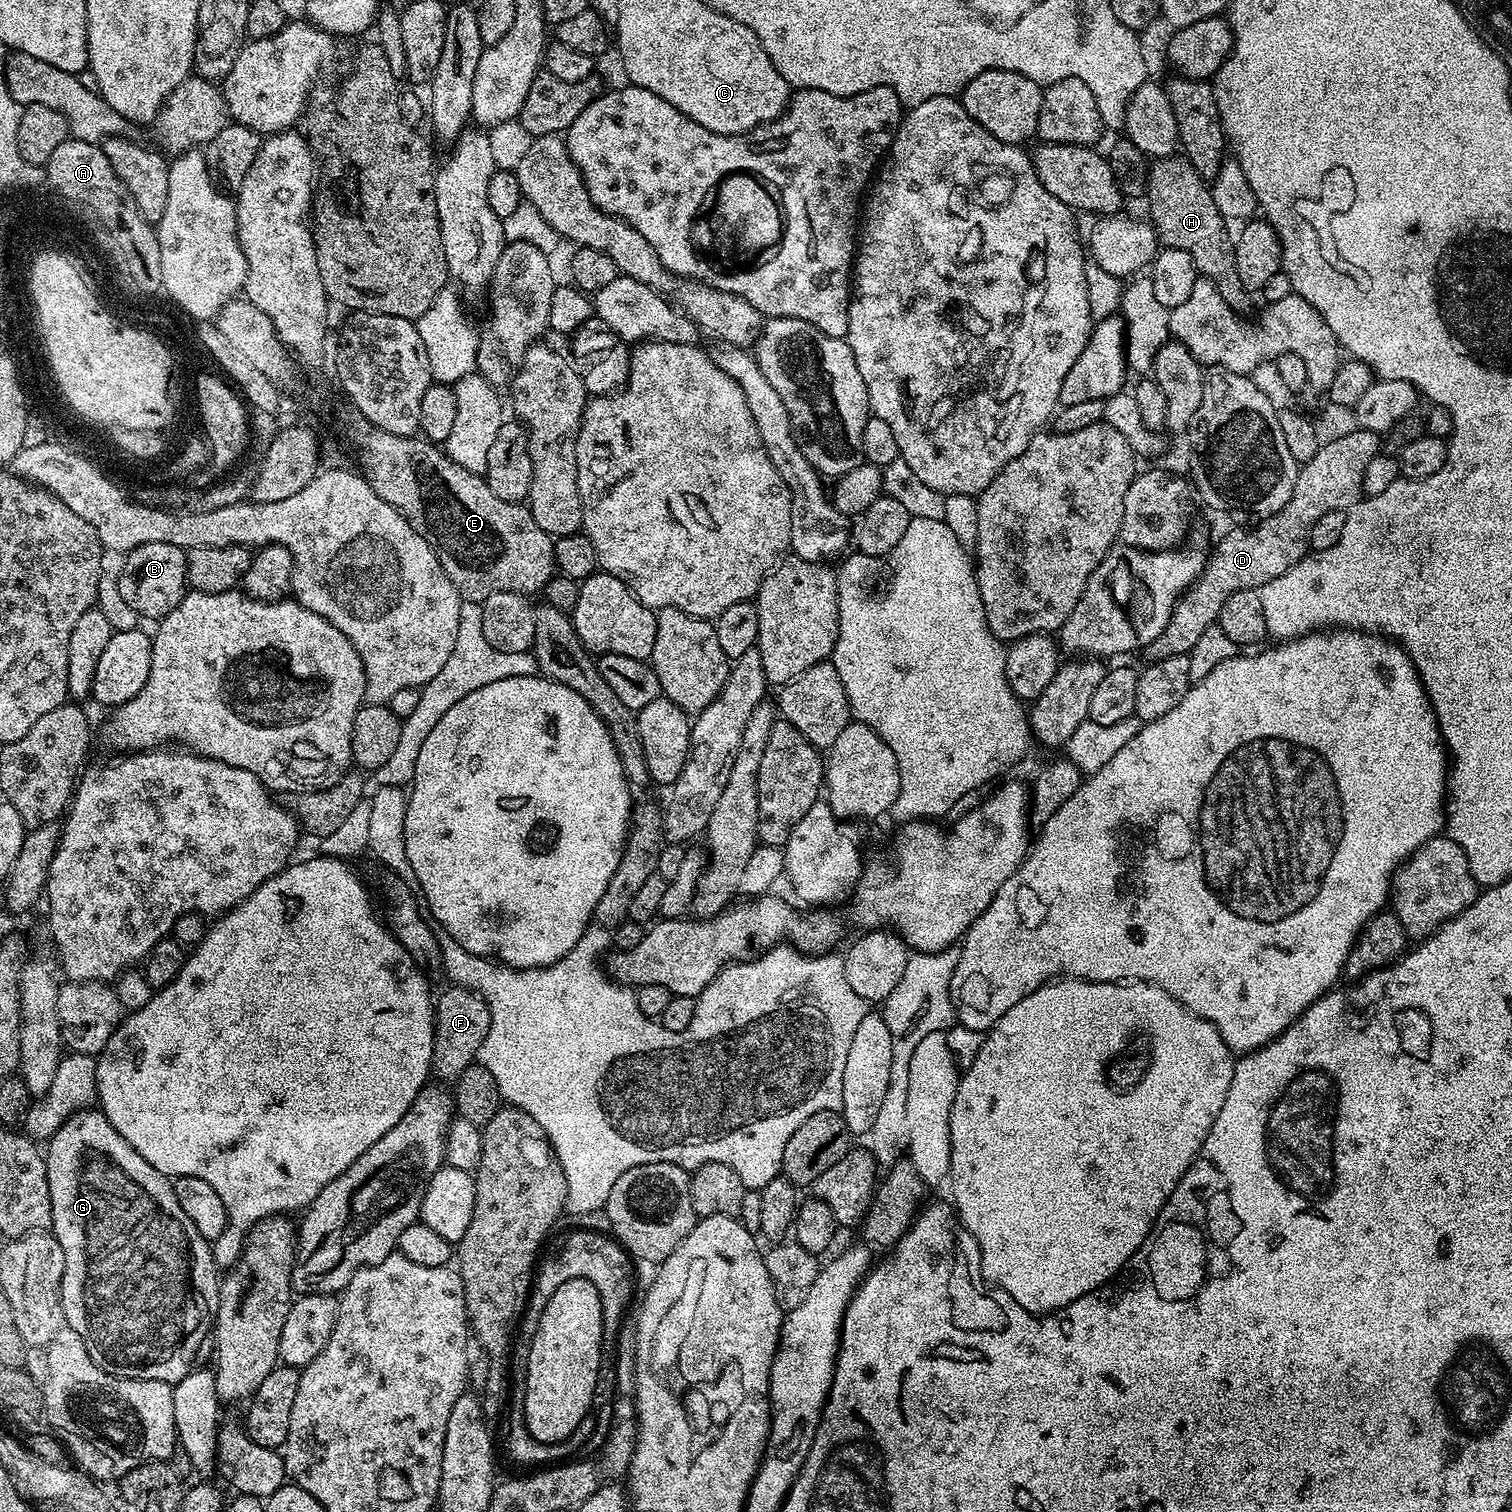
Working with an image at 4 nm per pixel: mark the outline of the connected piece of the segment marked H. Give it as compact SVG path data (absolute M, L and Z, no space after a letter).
M1183 155L1159 157L1148 170L1147 200L1148 212L1152 215L1148 216L1159 243L1165 248L1186 250L1186 254L1194 258L1197 273L1216 285L1230 310L1247 317L1252 308L1253 293L1244 288L1238 278L1238 266L1234 262L1236 242L1233 233L1228 233L1229 225L1224 216L1218 214L1218 206L1214 206L1211 187L1201 178L1198 170L1194 170Z

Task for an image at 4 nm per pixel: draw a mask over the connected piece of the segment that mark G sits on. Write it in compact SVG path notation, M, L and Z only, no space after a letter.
M81 1110L73 1112L68 1121L52 1135L46 1142L46 1178L50 1186L50 1206L52 1207L51 1235L55 1236L58 1246L62 1246L64 1255L64 1273L60 1283L60 1297L64 1311L64 1323L73 1328L84 1339L88 1347L90 1358L102 1370L111 1376L124 1376L127 1380L161 1380L167 1384L178 1383L186 1374L193 1371L197 1363L196 1355L204 1344L204 1339L209 1339L214 1328L214 1313L220 1305L220 1280L213 1245L194 1227L194 1222L186 1218L182 1206L178 1206L178 1198L172 1189L172 1180L164 1176L110 1122L99 1110Z

